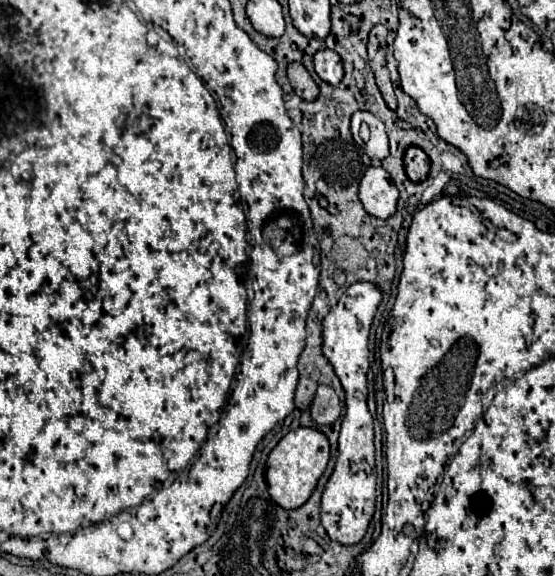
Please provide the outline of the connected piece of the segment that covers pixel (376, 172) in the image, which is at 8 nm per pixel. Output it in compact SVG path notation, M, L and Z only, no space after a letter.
M380 165L368 167L360 181L360 201L364 209L378 219L388 219L396 213L398 189L394 187L384 167Z

